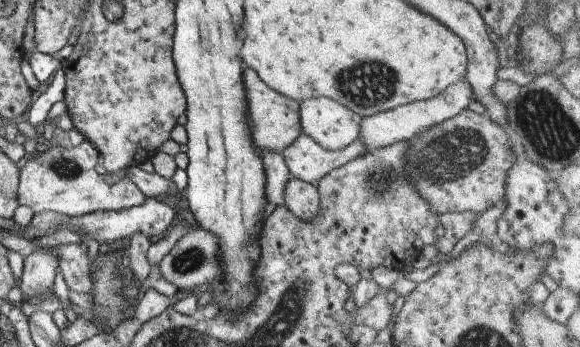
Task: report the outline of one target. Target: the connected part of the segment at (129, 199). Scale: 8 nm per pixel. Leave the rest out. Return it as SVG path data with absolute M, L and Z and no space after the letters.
M84 139L81 144L68 150L61 142L53 142L52 146L44 152L35 153L30 156L22 166L17 179L16 204L27 206L33 216L43 212L64 214L68 218L80 218L84 214L92 214L98 211L118 211L128 209L138 204L144 204L144 197L138 188L125 176L102 176L94 170L99 163L99 155L94 146Z

